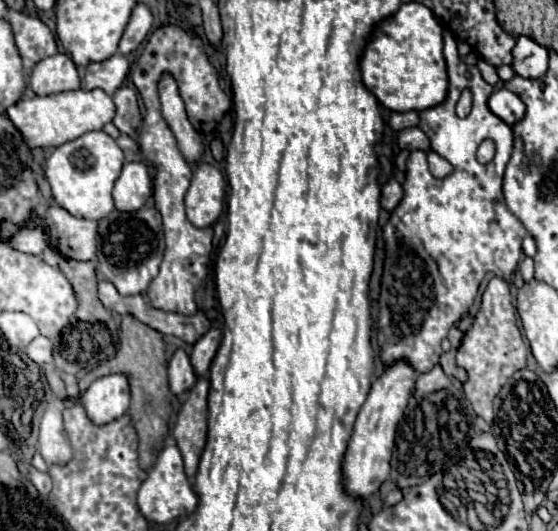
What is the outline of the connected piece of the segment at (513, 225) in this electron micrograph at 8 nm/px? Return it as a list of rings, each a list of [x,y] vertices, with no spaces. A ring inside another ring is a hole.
[[[450,30],[444,32],[444,58],[446,58],[448,80],[450,80],[448,96],[446,96],[446,100],[444,100],[442,104],[432,106],[432,108],[420,112],[420,124],[418,124],[418,128],[430,138],[430,148],[432,148],[434,152],[438,152],[442,158],[446,158],[446,160],[452,164],[454,170],[452,170],[452,174],[448,174],[446,178],[434,178],[434,176],[430,174],[430,170],[428,170],[426,152],[424,152],[424,150],[414,150],[414,152],[410,154],[408,162],[406,162],[406,180],[404,180],[404,184],[402,184],[402,188],[404,188],[404,198],[402,198],[400,204],[392,210],[390,220],[382,226],[382,236],[384,236],[384,242],[386,242],[386,260],[384,260],[384,274],[382,274],[382,282],[380,282],[378,320],[376,320],[376,342],[378,342],[380,360],[382,360],[382,364],[384,364],[386,368],[392,366],[392,364],[396,364],[396,362],[400,362],[400,360],[404,360],[404,362],[408,362],[408,364],[410,364],[416,372],[420,372],[420,374],[430,372],[430,370],[438,364],[440,354],[442,354],[442,346],[440,346],[442,340],[448,336],[450,326],[452,326],[454,322],[458,322],[458,320],[462,318],[462,314],[466,314],[468,308],[472,306],[472,302],[474,302],[474,298],[476,298],[476,294],[478,294],[478,284],[482,282],[482,278],[484,278],[488,272],[494,272],[498,278],[504,278],[504,282],[510,282],[510,280],[512,280],[512,274],[514,274],[514,270],[516,270],[516,266],[518,266],[518,260],[520,260],[520,256],[522,256],[522,238],[524,238],[524,234],[526,234],[524,224],[522,224],[514,214],[508,212],[506,202],[504,202],[504,196],[502,196],[502,176],[504,176],[504,168],[506,168],[506,162],[508,162],[510,152],[512,152],[512,140],[514,140],[514,138],[512,138],[512,128],[510,128],[506,122],[502,122],[498,116],[494,116],[494,114],[490,112],[488,104],[486,104],[486,102],[488,102],[488,96],[492,94],[494,88],[482,80],[482,76],[480,76],[480,72],[478,72],[476,66],[468,66],[468,64],[464,64],[464,62],[460,60],[458,50],[456,50],[456,40],[454,40],[454,34],[452,34]],[[466,88],[472,92],[472,112],[470,112],[466,118],[458,118],[456,112],[454,112],[454,106],[456,106],[456,102],[458,102],[462,90],[466,90]],[[486,138],[490,138],[490,140],[496,142],[496,156],[494,156],[494,160],[492,160],[490,164],[484,166],[484,164],[480,164],[480,162],[476,160],[476,148],[478,148],[478,144],[480,144],[482,140],[486,140]]]

